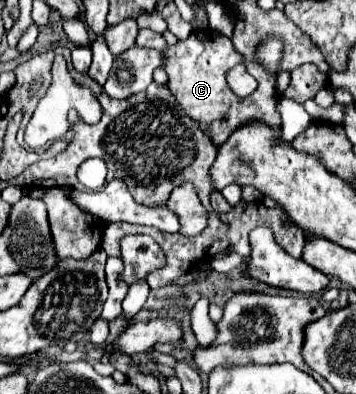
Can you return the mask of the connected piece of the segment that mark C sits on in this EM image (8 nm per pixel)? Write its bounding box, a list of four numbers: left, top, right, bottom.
[165,30,281,148]

